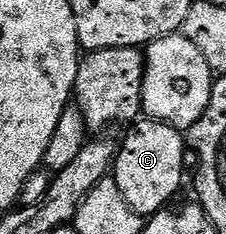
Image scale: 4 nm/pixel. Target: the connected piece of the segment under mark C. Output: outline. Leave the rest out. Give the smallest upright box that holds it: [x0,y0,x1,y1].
[113,117,189,217]

